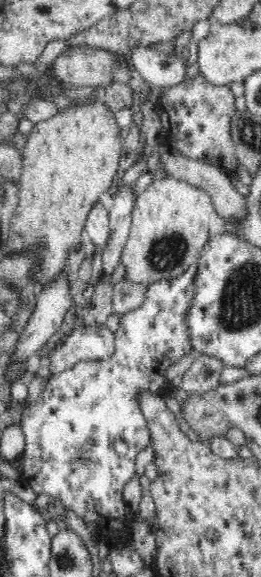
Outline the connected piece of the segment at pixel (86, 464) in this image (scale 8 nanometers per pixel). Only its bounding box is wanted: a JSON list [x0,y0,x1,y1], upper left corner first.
[16,265,196,541]

